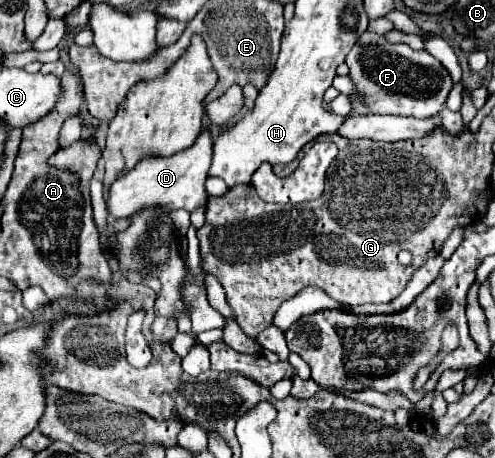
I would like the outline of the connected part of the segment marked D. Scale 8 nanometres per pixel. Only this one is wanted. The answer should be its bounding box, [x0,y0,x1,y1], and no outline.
[107,129,213,219]

